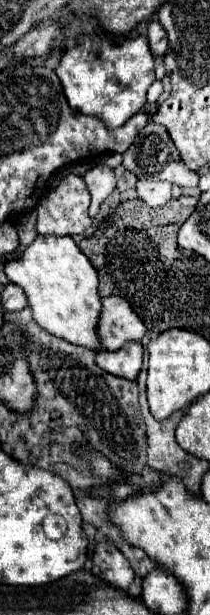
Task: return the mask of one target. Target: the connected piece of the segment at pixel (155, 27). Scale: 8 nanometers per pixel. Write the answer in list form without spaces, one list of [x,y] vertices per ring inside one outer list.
[[[150,21],[146,37],[148,37],[150,51],[152,51],[154,57],[166,53],[166,49],[168,49],[168,37],[166,37],[166,31],[162,29],[162,25],[158,21]]]

